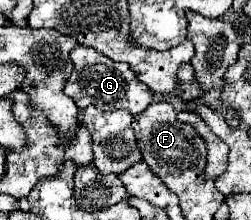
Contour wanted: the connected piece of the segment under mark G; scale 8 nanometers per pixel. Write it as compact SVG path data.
M77 45L71 51L71 61L73 61L73 71L63 91L67 97L75 101L75 105L81 111L89 105L95 105L95 107L107 107L107 109L127 109L129 113L139 115L151 105L151 99L153 99L151 89L147 89L147 85L137 81L137 75L131 71L127 63L117 63L87 45Z

